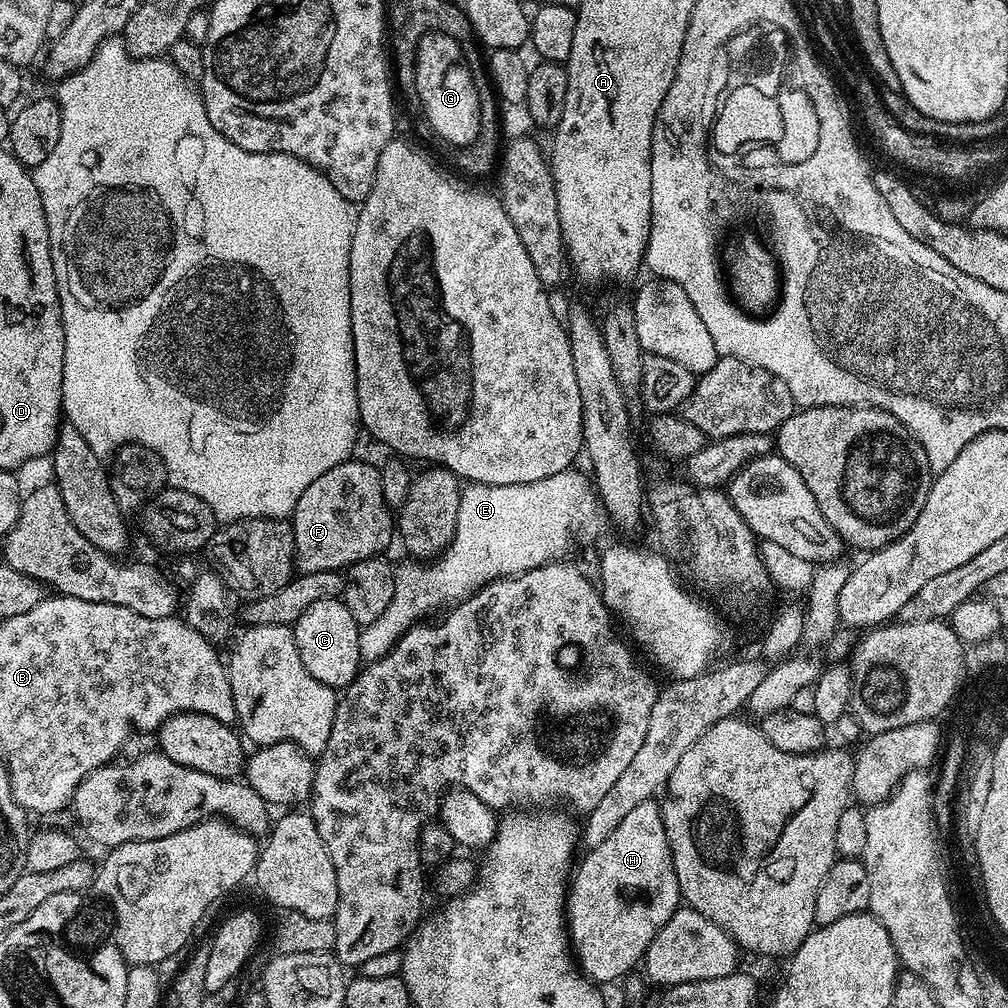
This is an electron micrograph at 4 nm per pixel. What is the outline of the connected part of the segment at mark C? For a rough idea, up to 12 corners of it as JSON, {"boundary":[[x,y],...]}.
{"boundary":[[343,599],[291,625],[302,666],[334,690],[362,664],[361,629]]}

